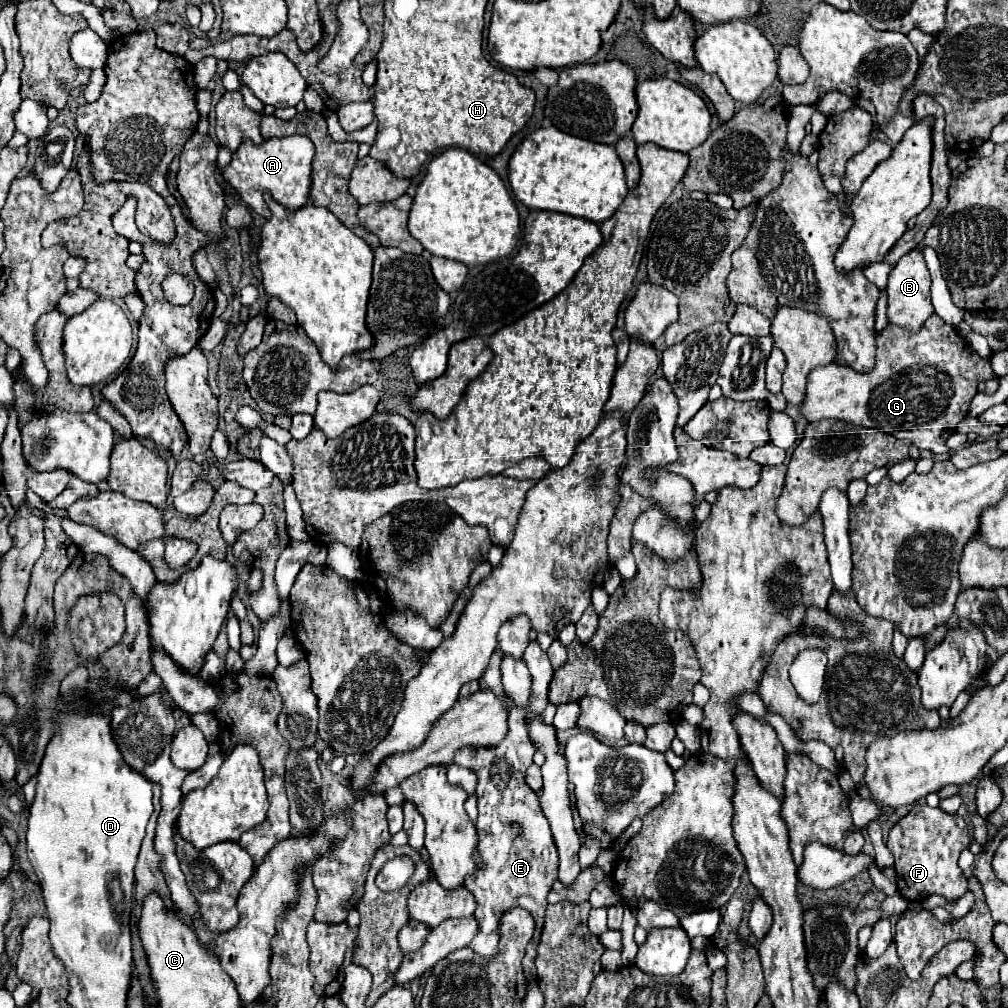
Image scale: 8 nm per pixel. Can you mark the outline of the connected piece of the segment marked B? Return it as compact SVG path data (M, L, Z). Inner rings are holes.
M920 249L906 253L898 261L898 265L892 269L888 277L886 293L888 293L888 319L894 325L906 327L910 331L918 331L924 325L924 321L934 313L934 307L930 301L930 273Z

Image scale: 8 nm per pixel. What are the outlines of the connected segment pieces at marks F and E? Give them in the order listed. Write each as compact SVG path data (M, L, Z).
M916 803L912 811L902 817L888 835L886 847L894 853L894 869L898 891L908 901L920 901L928 895L944 895L948 901L960 899L968 891L968 880L958 867L958 857L972 841L968 823L958 813L942 813L940 807L932 809L926 803Z
M532 641L524 653L524 661L532 673L532 695L528 707L518 707L514 701L506 695L502 689L502 673L500 673L500 663L502 663L502 649L496 649L488 669L480 677L480 689L490 689L494 691L496 697L500 697L506 703L508 711L508 735L498 747L490 749L468 749L464 751L464 759L454 759L456 765L472 769L478 777L478 819L476 819L476 829L478 829L478 849L480 857L484 861L484 869L478 871L478 875L470 875L466 879L466 889L472 891L476 897L476 921L478 921L478 933L470 941L470 949L478 953L480 957L494 957L498 953L498 921L500 917L514 909L522 907L536 919L536 939L532 939L532 945L528 947L528 952L522 960L522 968L527 979L536 977L536 945L540 941L544 917L546 917L546 895L550 887L556 881L558 873L558 853L554 847L552 831L546 821L546 815L540 809L538 795L526 785L526 769L532 765L532 757L536 753L534 745L530 743L526 724L528 719L540 715L547 705L548 687L554 677L554 669L548 661L546 651L538 645L538 641Z

